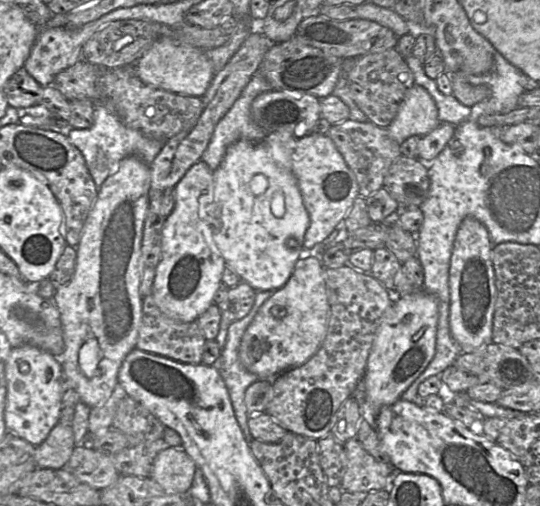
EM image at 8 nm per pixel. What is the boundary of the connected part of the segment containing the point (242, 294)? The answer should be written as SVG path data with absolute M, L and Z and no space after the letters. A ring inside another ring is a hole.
M243 281L231 287L226 300L216 304L220 308L221 318L232 323L245 317L254 304L256 293L254 288Z

